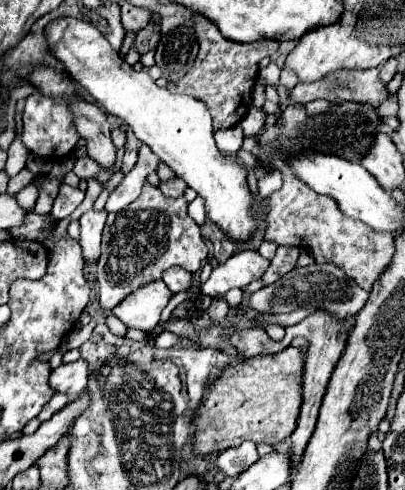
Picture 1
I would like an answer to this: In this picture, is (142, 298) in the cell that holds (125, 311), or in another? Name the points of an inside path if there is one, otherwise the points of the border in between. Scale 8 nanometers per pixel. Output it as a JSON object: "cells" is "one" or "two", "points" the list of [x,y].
{"cells":"one","points":[[136,309]]}

